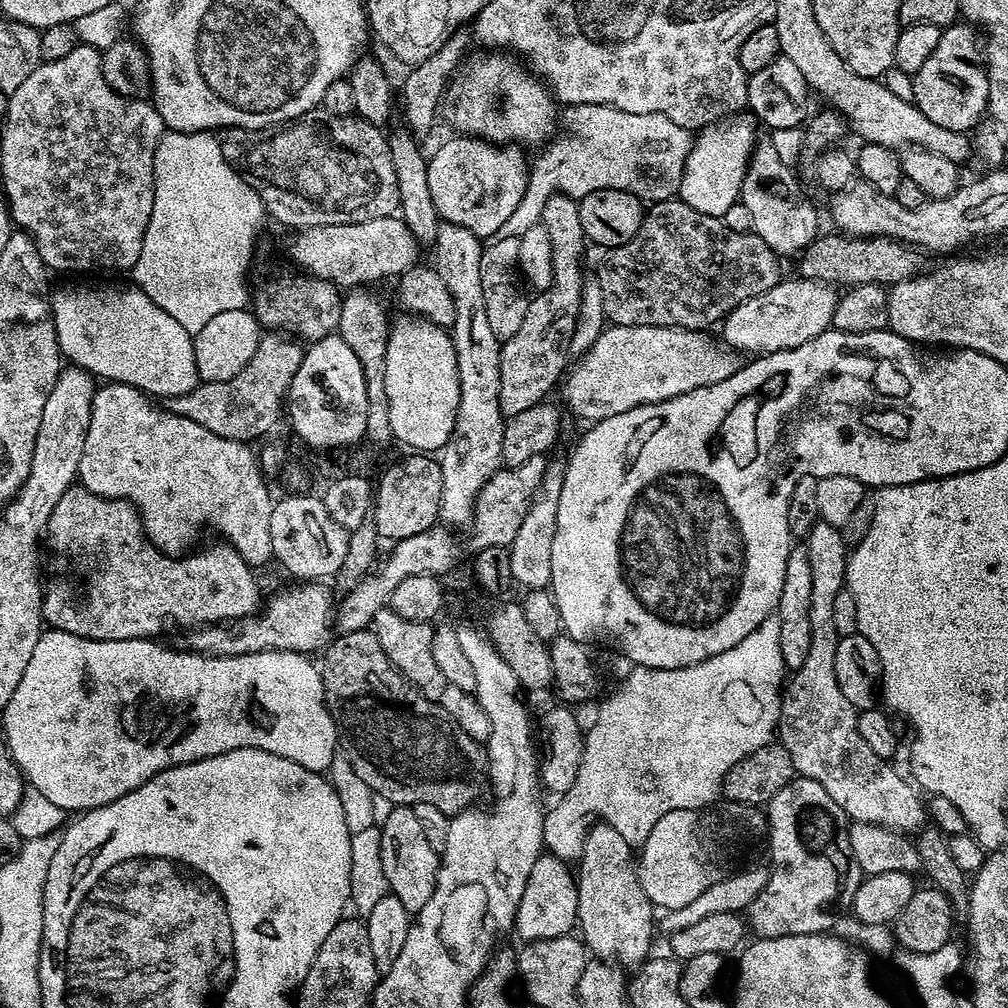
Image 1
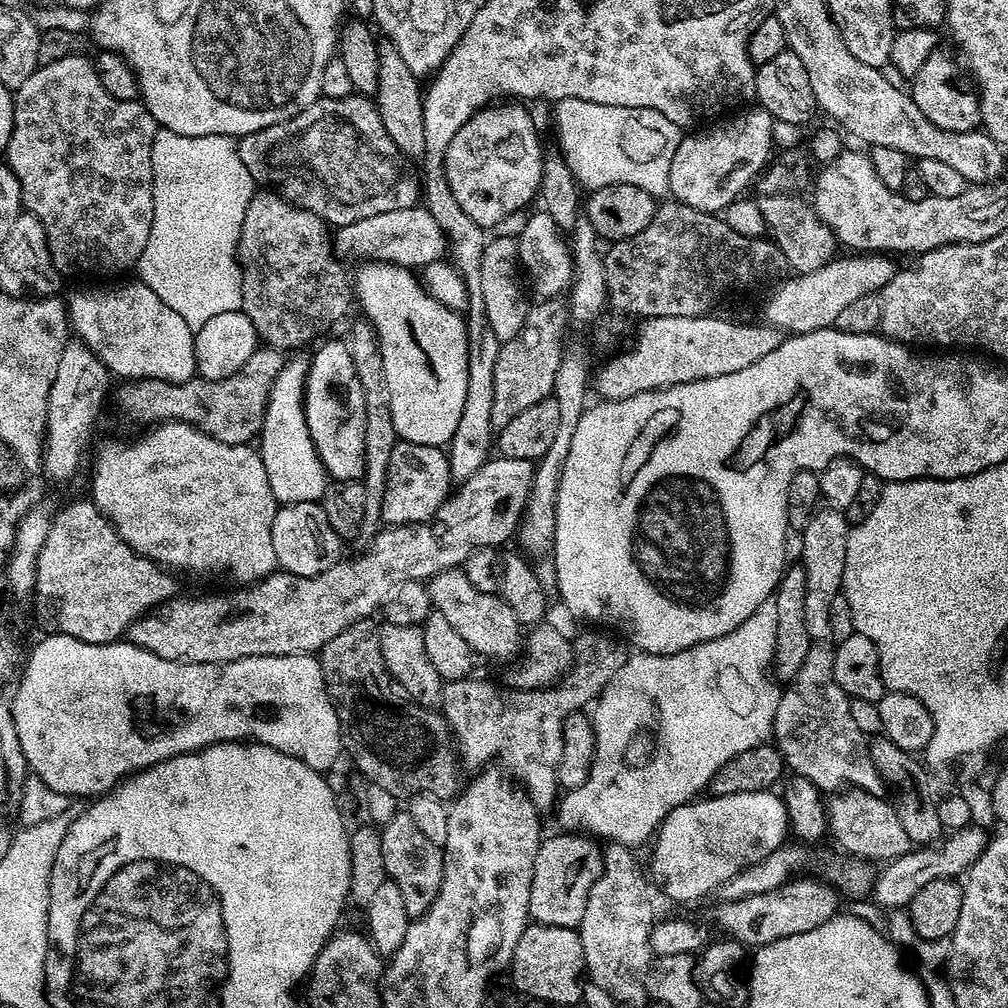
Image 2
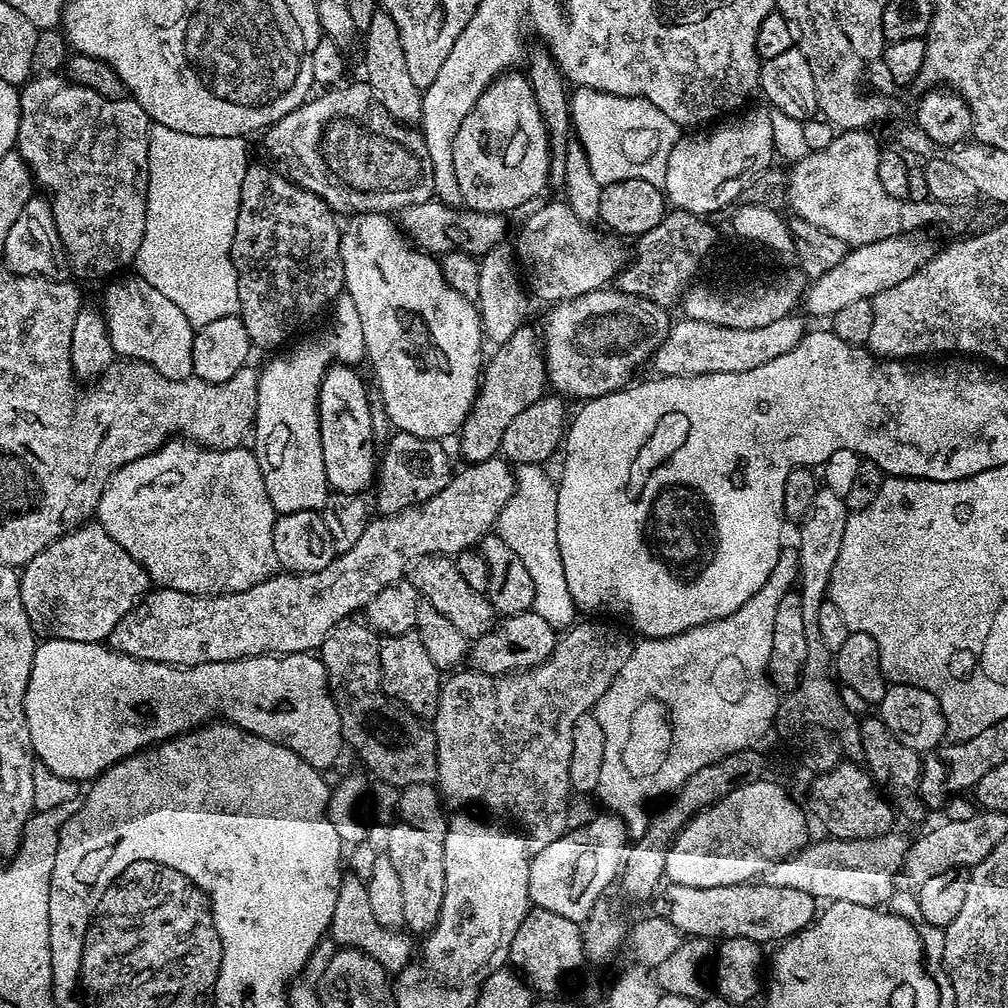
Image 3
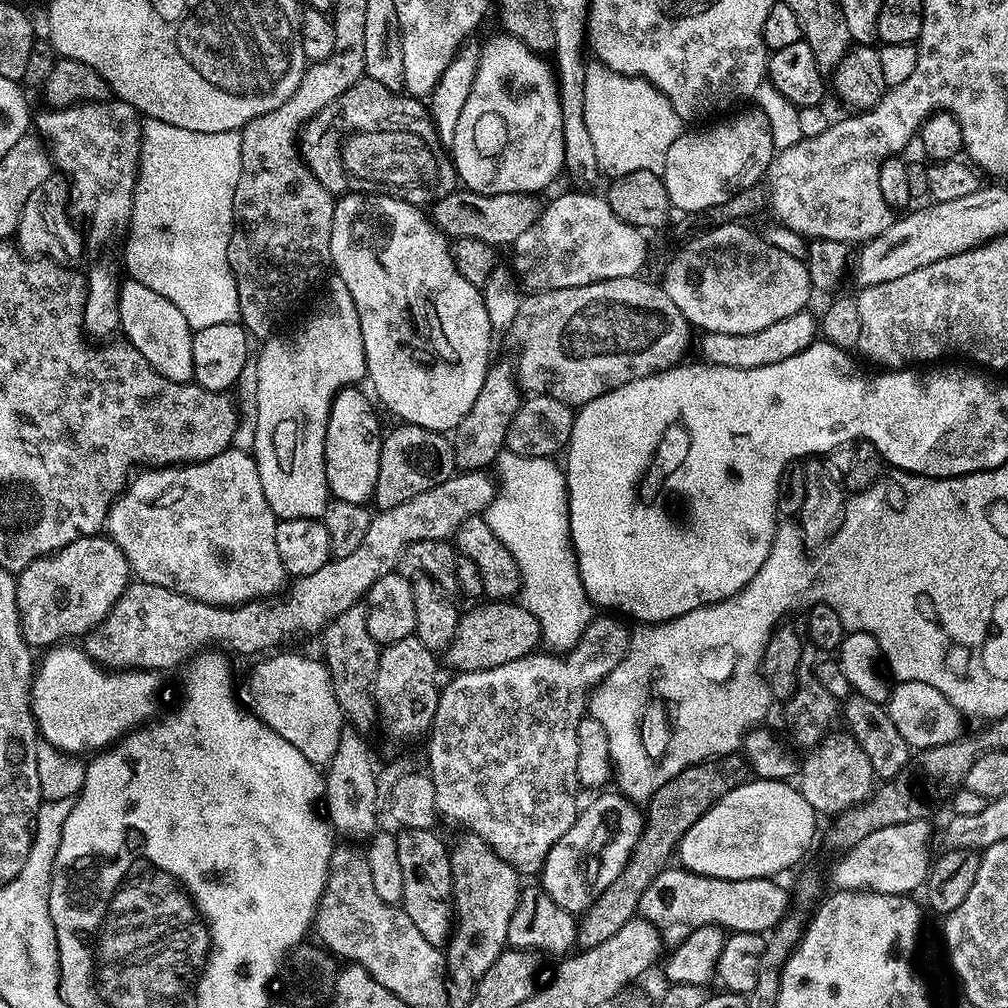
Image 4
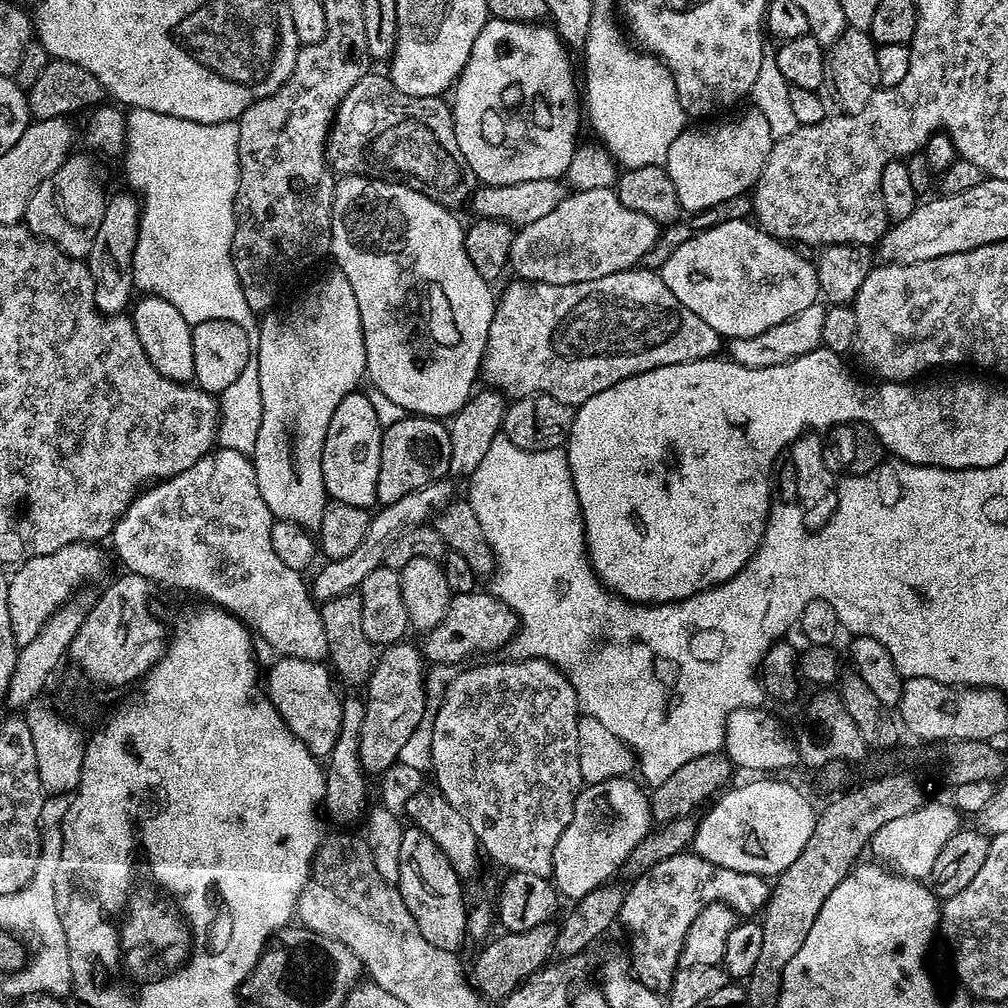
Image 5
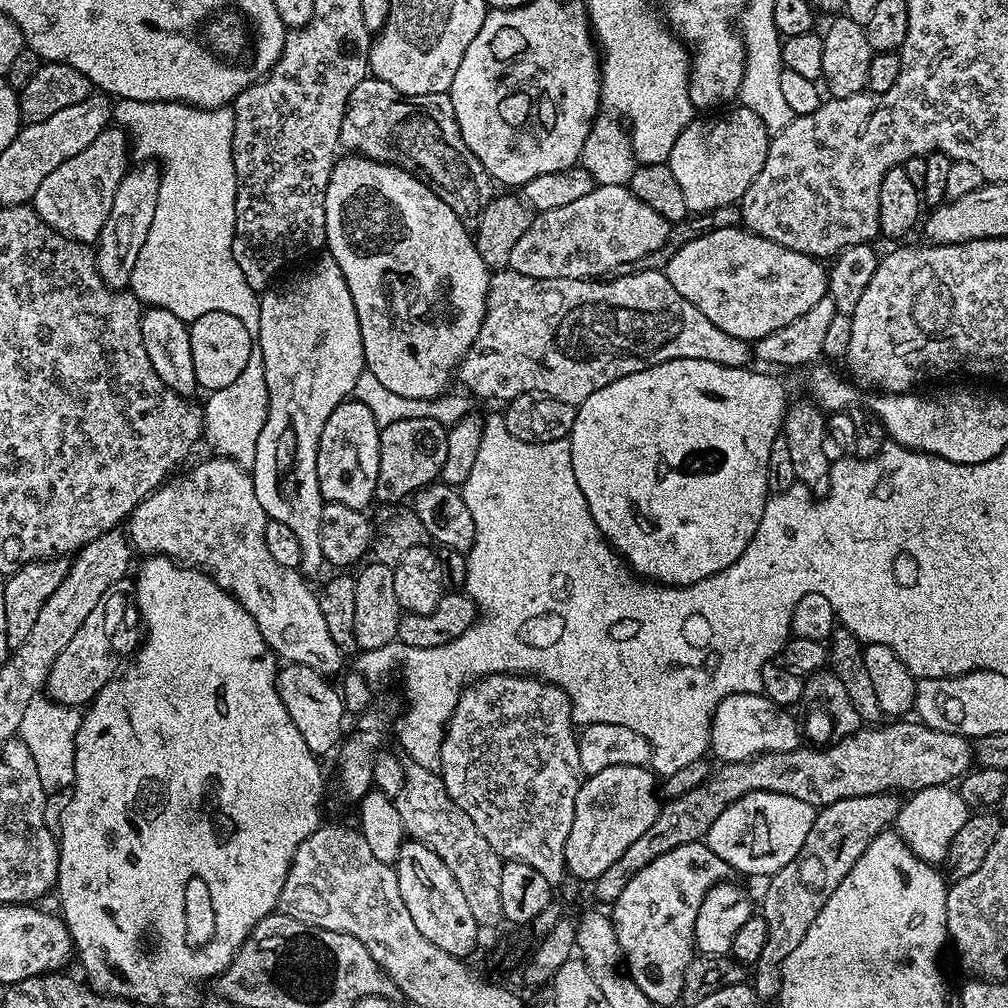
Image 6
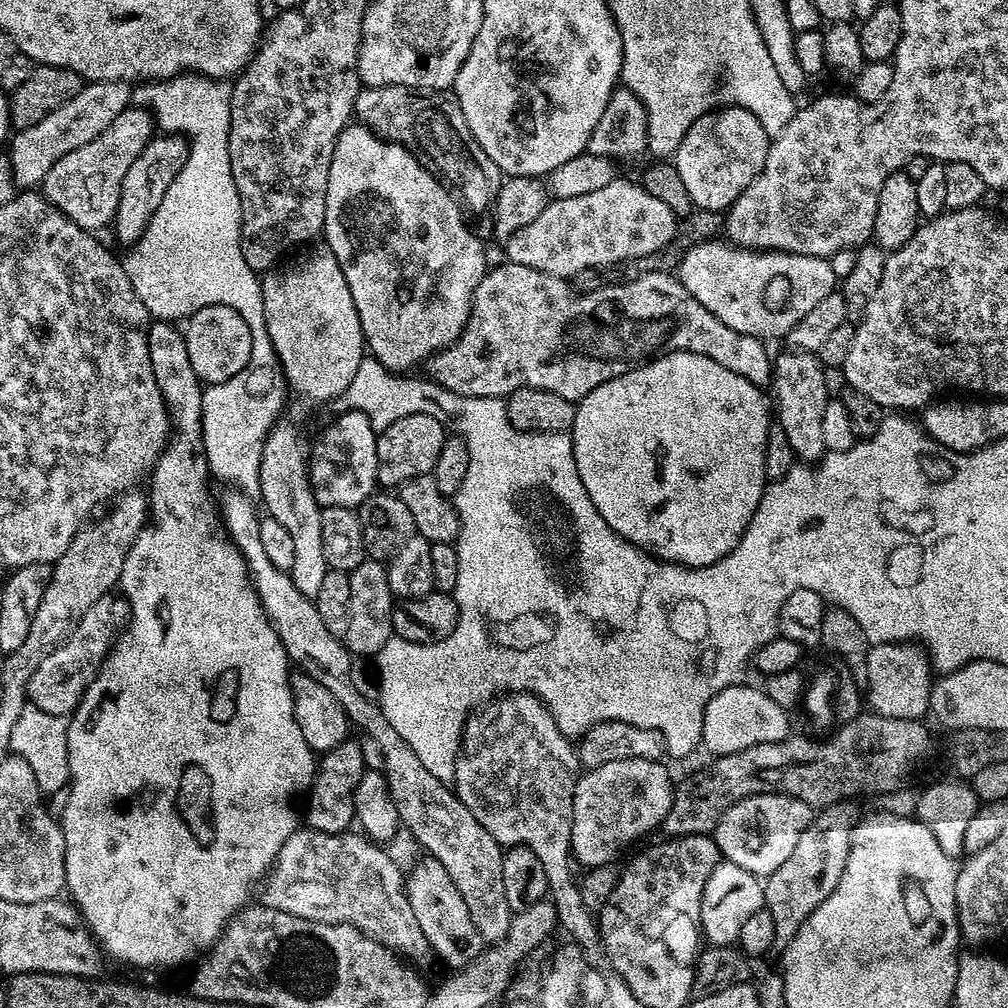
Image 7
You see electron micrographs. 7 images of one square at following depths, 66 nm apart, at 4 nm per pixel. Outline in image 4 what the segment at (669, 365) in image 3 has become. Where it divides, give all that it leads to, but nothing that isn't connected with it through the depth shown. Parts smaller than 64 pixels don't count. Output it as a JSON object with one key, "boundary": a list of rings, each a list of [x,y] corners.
{"boundary":[[[805,310],[803,312],[799,312],[798,314],[790,314],[790,318],[781,318],[779,322],[773,322],[770,326],[766,326],[766,330],[754,330],[754,334],[718,334],[717,332],[705,332],[703,335],[699,337],[700,340],[700,356],[705,365],[715,366],[717,368],[721,368],[722,366],[734,366],[734,370],[754,370],[758,366],[766,366],[770,367],[774,362],[782,362],[786,358],[790,358],[791,360],[794,358],[794,354],[802,354],[802,350],[806,350],[810,347],[811,344],[817,339],[818,336],[818,320],[814,315],[811,316],[811,311]]]}

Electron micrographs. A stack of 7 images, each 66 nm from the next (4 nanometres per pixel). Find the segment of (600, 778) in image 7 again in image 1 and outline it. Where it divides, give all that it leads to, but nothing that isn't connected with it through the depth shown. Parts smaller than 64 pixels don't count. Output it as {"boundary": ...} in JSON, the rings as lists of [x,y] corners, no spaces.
{"boundary":[[[542,854],[528,875],[526,890],[522,890],[522,902],[516,911],[515,935],[521,936],[521,941],[531,942],[558,938],[569,935],[577,927],[578,890],[577,877],[569,861],[559,856]]]}

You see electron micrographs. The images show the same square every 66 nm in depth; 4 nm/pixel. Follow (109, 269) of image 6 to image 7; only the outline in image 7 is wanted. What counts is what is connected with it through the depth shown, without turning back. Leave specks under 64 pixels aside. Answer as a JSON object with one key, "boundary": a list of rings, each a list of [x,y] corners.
{"boundary":[[[160,134],[149,142],[146,150],[138,154],[138,158],[126,170],[126,178],[122,178],[120,201],[116,207],[114,229],[125,246],[131,246],[140,239],[141,233],[150,222],[150,218],[158,210],[162,198],[166,198],[166,190],[170,190],[173,174],[180,171],[184,158],[188,154],[189,145],[180,134]]]}

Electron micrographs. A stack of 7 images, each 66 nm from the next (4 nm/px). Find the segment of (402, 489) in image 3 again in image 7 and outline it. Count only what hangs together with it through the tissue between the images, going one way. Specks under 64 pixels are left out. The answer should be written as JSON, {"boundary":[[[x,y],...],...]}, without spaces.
{"boundary":[[[406,414],[396,420],[387,421],[384,427],[379,429],[376,437],[378,450],[376,479],[379,487],[392,490],[408,480],[431,474],[438,462],[438,454],[442,454],[445,439],[445,421],[430,414]]]}

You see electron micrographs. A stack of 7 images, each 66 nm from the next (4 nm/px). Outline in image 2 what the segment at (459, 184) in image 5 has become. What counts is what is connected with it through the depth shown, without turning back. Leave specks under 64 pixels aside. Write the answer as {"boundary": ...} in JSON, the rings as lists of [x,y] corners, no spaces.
{"boundary":[[[353,94],[333,100],[321,98],[281,124],[239,137],[238,158],[242,158],[242,166],[250,170],[257,185],[271,185],[291,204],[321,216],[329,226],[374,218],[374,214],[386,214],[386,210],[413,207],[422,196],[418,176],[404,172],[405,161],[398,155],[394,142],[383,130],[378,131],[375,123],[368,124],[368,120],[376,122],[379,119],[380,112],[367,96]]]}

